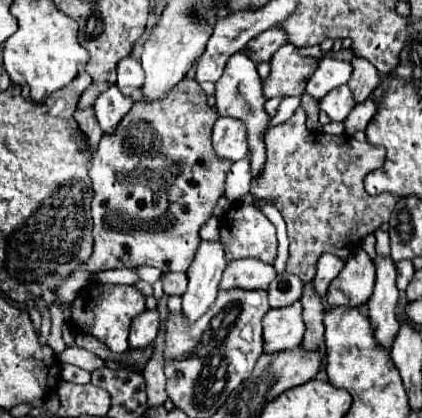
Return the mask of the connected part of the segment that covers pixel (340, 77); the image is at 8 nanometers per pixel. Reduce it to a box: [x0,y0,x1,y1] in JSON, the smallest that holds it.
[307,57,353,99]

